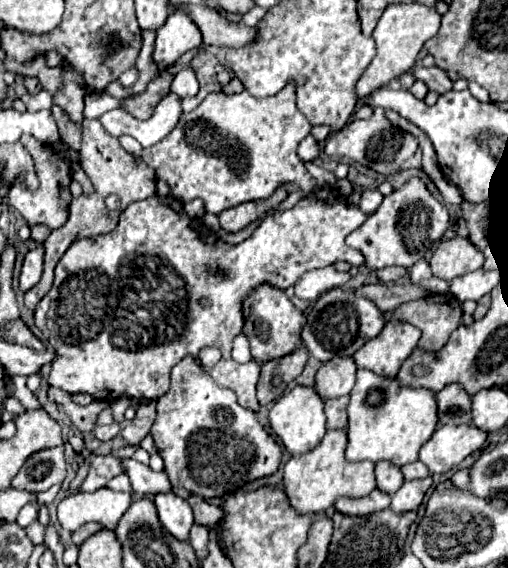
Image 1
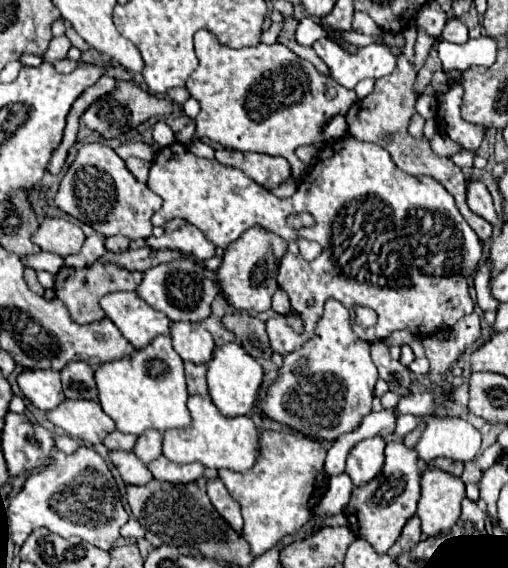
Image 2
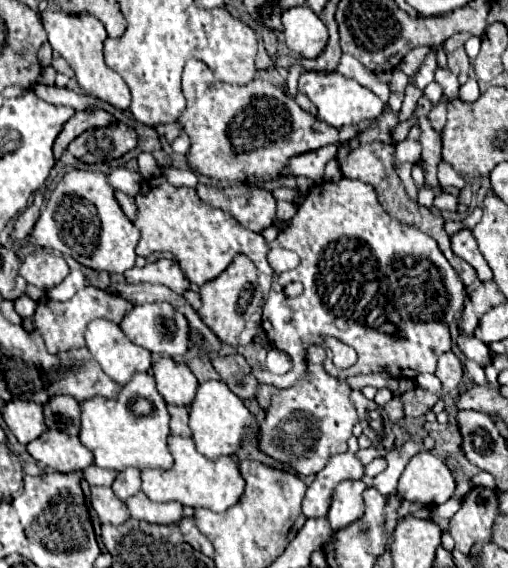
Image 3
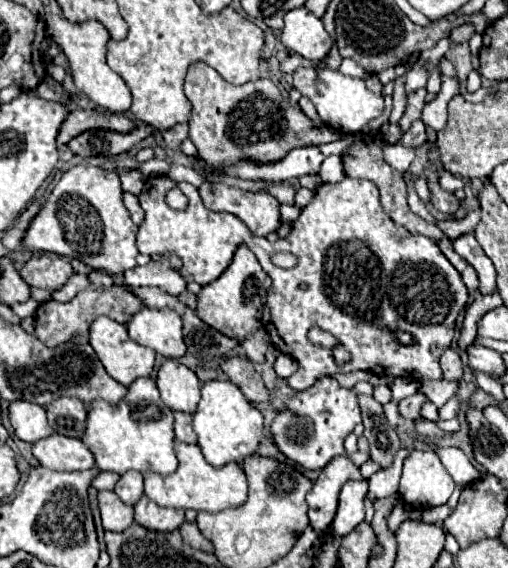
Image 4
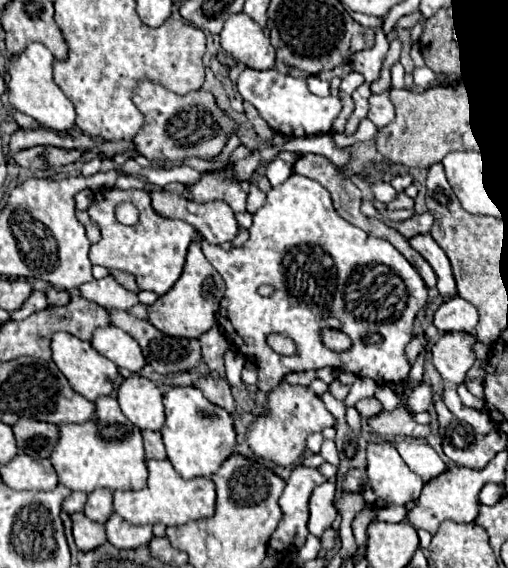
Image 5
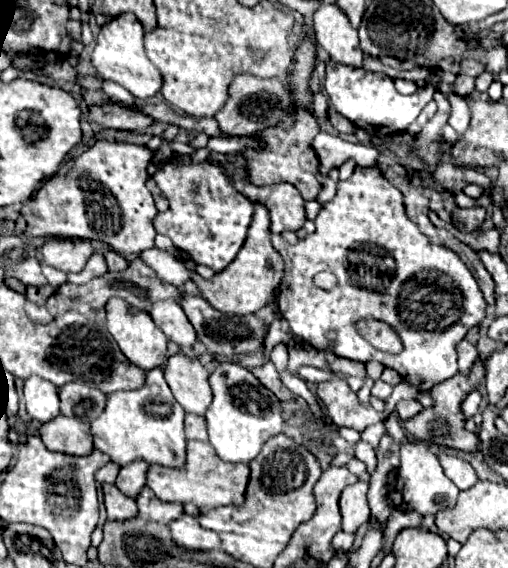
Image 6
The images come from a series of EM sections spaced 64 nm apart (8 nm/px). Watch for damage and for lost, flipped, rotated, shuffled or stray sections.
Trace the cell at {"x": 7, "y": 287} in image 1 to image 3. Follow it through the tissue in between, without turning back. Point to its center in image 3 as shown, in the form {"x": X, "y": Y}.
{"x": 487, "y": 297}

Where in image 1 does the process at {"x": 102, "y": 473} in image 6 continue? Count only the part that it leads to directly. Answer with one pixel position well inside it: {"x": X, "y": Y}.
{"x": 418, "y": 470}

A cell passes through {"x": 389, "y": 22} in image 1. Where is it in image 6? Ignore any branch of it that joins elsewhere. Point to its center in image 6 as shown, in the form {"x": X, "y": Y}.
{"x": 120, "y": 57}

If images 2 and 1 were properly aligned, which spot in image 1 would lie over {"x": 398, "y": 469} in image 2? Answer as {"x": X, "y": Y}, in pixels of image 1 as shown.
{"x": 139, "y": 531}

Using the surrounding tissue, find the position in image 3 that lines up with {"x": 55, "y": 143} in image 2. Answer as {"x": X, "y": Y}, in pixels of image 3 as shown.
{"x": 39, "y": 173}

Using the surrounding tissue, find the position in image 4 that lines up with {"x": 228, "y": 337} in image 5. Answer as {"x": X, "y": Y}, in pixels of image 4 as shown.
{"x": 271, "y": 331}

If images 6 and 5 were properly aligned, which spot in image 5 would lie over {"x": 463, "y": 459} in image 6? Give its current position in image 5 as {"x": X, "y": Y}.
{"x": 427, "y": 450}

